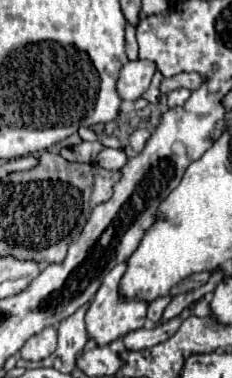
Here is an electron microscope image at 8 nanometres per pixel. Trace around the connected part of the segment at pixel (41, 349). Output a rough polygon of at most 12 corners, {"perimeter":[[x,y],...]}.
{"perimeter":[[47,326],[19,350],[23,360],[43,360],[57,348],[57,328]]}

